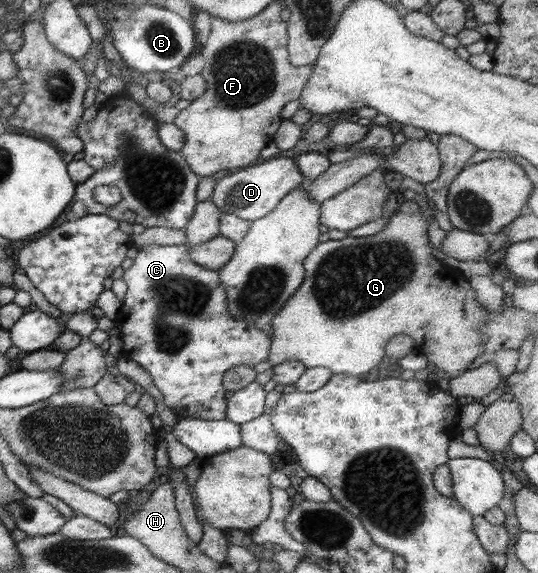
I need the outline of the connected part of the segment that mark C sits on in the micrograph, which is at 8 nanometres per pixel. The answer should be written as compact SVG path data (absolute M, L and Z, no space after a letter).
M187 243L183 245L149 244L138 250L135 257L125 264L122 280L125 282L126 292L123 301L121 301L116 318L113 321L119 326L118 337L123 346L121 356L137 363L137 365L140 365L142 369L145 369L145 371L149 373L154 387L158 390L158 393L162 395L164 405L168 409L171 409L171 413L175 415L176 419L185 420L190 418L191 420L202 421L223 420L226 419L226 401L223 396L225 391L221 381L223 373L235 365L247 365L253 368L254 365L265 362L270 346L270 338L267 337L267 333L259 331L255 325L245 323L245 321L235 321L235 319L229 317L229 313L227 313L225 289L223 289L223 285L221 285L221 281L219 281L218 271L208 270L201 265L197 265L197 263L189 257L187 248L189 248Z

